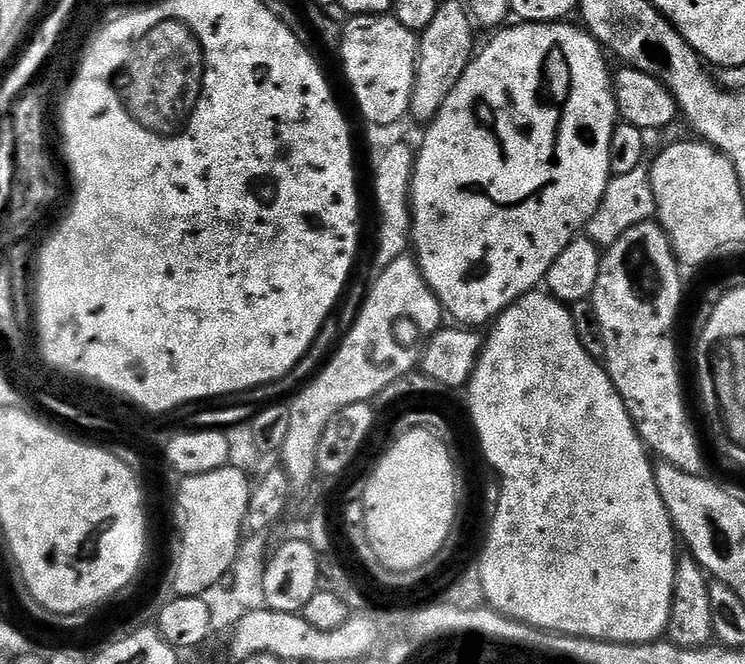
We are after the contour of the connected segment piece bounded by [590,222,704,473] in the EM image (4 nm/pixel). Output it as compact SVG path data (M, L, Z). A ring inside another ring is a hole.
M649 222L632 226L630 230L626 230L626 234L622 234L622 238L618 238L618 242L614 242L603 253L600 261L600 273L598 274L598 282L594 286L590 297L590 305L596 311L596 320L600 323L600 334L604 344L604 365L608 371L608 376L614 382L614 386L618 390L618 394L624 400L624 405L628 407L630 418L634 422L636 432L640 439L653 453L660 455L659 459L665 464L673 464L687 472L699 473L700 468L704 464L704 456L700 453L700 440L696 437L696 432L692 429L692 424L688 421L688 408L684 405L684 388L680 385L680 372L676 369L676 347L677 341L666 340L666 338L648 338L648 328L642 328L642 320L650 318L648 308L630 306L630 296L626 296L626 314L628 314L628 322L622 322L622 256L628 256L632 252L632 244L630 240L636 240L638 246L634 246L634 250L642 252L646 250L648 254L652 254L656 266L664 266L664 262L668 262L670 254L676 254L672 249L672 243L668 241L668 235L659 223Z

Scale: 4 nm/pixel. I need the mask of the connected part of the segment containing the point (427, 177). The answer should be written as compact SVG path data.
M516 22L513 28L504 26L495 33L496 36L488 45L481 47L479 51L472 57L472 61L466 66L466 70L462 74L462 78L458 78L458 86L454 86L454 90L450 90L450 98L446 98L446 102L442 102L442 110L438 110L438 114L433 118L432 123L427 125L424 141L421 142L420 148L415 153L415 169L413 172L412 182L412 238L411 247L414 249L414 259L419 264L422 274L426 278L426 282L430 286L430 290L434 290L436 297L440 299L440 305L449 317L452 316L457 325L460 326L480 326L476 324L491 325L497 316L503 314L512 303L518 298L522 298L528 292L535 292L548 279L548 271L550 266L554 266L554 262L558 258L558 254L562 254L562 250L566 250L566 246L570 246L570 242L577 239L587 229L590 218L594 218L594 214L598 210L598 206L602 202L602 194L606 194L606 186L613 174L610 170L610 138L614 134L618 123L618 113L616 110L616 89L614 87L613 69L608 69L609 57L606 55L605 49L600 47L600 43L596 41L591 34L583 27L568 24L572 22L545 22L542 24L533 24L531 22Z

